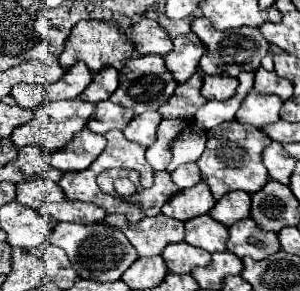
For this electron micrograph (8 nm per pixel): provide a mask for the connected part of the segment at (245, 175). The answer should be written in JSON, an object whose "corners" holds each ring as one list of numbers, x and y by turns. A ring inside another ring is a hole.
{"corners":[[237,121,221,123,219,127,207,131,205,151,197,161,197,165,201,169,201,181,209,185,209,189,217,201,225,193,231,193,237,189,253,195,255,191,265,187,265,183,269,181,267,169,261,159,263,151,269,147,269,143,271,143,271,139,267,139,267,135,263,131,259,131,251,125,241,125]]}

